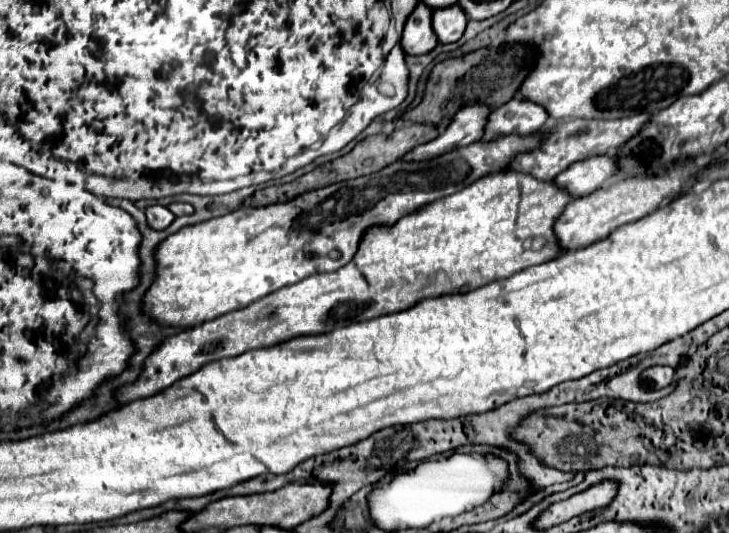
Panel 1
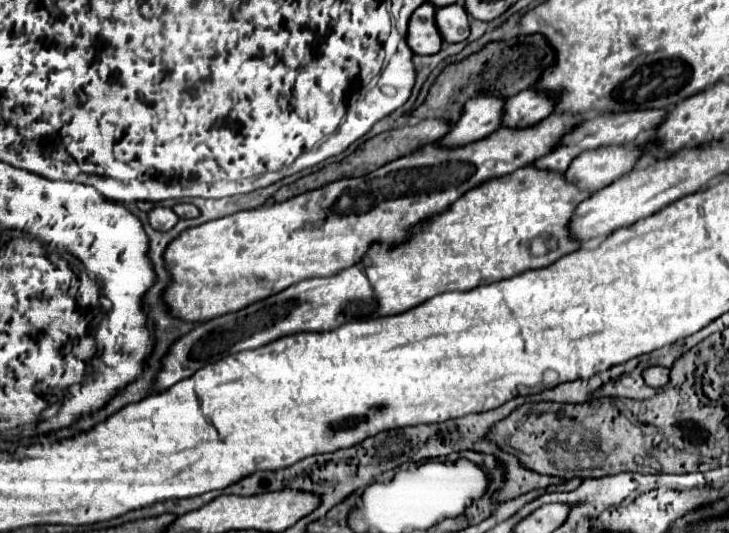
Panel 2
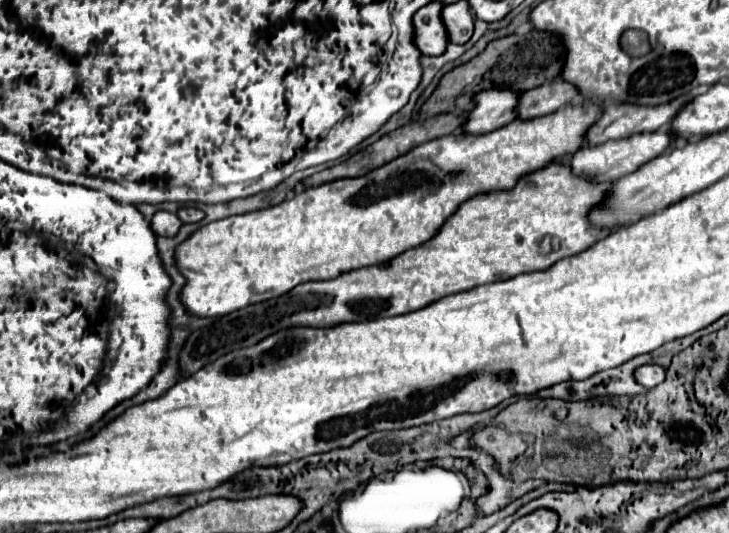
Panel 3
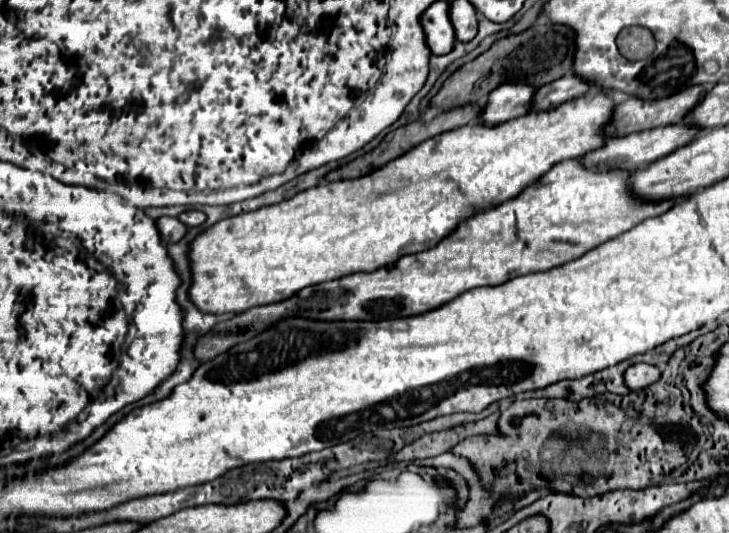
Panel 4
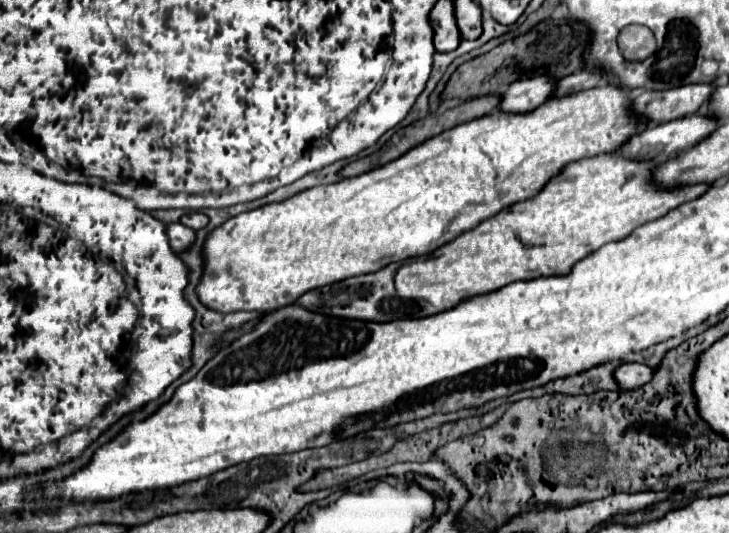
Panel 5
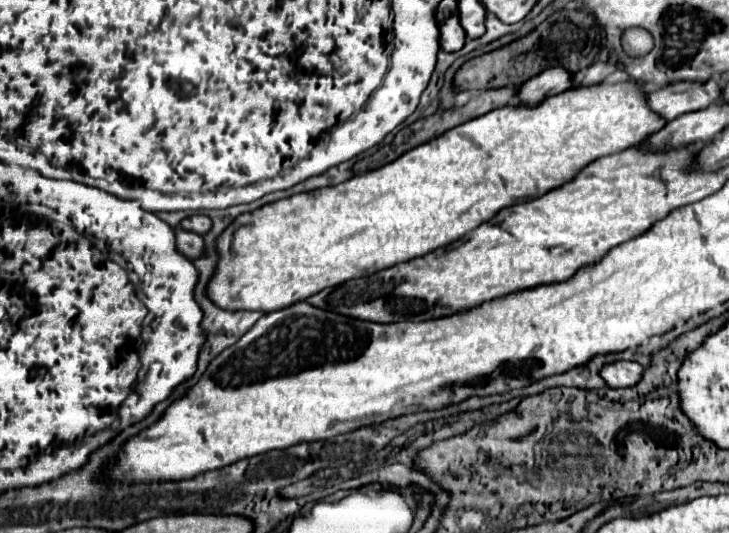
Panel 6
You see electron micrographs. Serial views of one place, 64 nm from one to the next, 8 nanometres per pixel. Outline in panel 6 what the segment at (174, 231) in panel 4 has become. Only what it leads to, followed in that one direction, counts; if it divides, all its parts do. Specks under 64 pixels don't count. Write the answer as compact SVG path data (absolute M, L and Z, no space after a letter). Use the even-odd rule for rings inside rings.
M176 230L176 242L178 242L178 250L188 256L190 260L202 258L204 256L204 240L200 234L194 232L186 232L186 230Z

